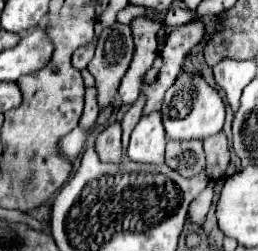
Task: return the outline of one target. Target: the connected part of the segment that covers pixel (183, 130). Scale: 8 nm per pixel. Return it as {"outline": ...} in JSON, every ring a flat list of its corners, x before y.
{"outline":[[198,78,194,86,198,86,194,110,190,110,186,118,178,118,178,122,162,122,166,136,172,140,204,140,218,134,224,126,224,100,218,90,204,78]]}

